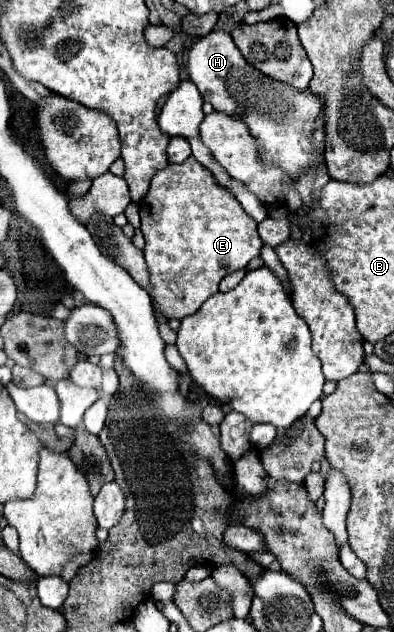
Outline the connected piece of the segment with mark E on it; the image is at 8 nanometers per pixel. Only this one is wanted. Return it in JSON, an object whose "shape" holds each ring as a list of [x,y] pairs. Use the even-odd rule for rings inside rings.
{"shape":[[[193,156],[187,158],[187,160],[181,162],[181,164],[167,164],[167,168],[161,168],[161,170],[155,172],[155,176],[153,176],[153,180],[151,180],[149,192],[147,192],[145,198],[139,202],[139,212],[141,212],[141,232],[143,232],[145,242],[147,242],[143,254],[145,254],[147,268],[149,268],[149,278],[151,278],[151,292],[149,292],[149,294],[151,294],[151,298],[155,300],[157,310],[159,310],[167,320],[173,320],[173,318],[183,320],[185,316],[195,314],[195,312],[201,308],[201,304],[203,304],[209,296],[213,296],[213,294],[219,292],[219,282],[221,282],[223,276],[227,276],[229,272],[235,272],[235,270],[245,268],[245,266],[249,264],[249,260],[255,258],[255,256],[259,256],[259,252],[261,252],[261,248],[263,248],[263,240],[261,240],[259,234],[257,234],[257,222],[241,210],[241,204],[237,204],[237,200],[233,200],[233,194],[229,194],[229,190],[221,188],[221,186],[213,180],[213,174],[211,174],[207,168],[203,168]]]}

